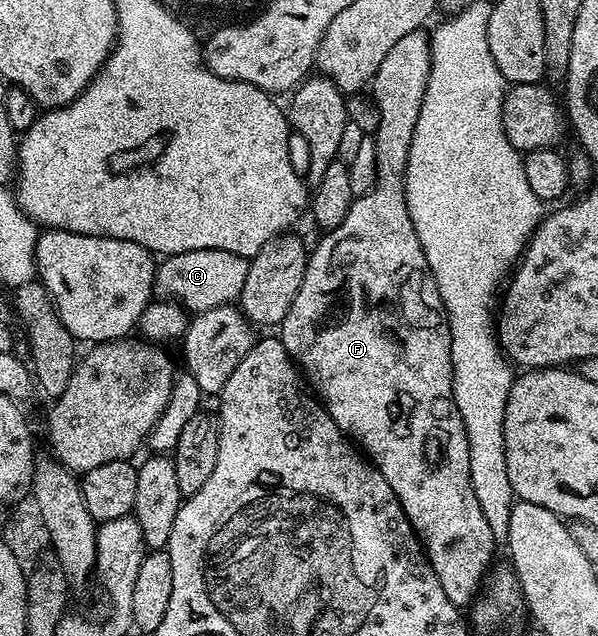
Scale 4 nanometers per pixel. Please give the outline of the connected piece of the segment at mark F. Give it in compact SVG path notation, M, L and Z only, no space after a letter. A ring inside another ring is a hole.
M426 28L409 31L409 35L404 35L389 51L389 55L385 55L385 59L381 59L381 67L377 67L375 78L371 80L369 86L370 100L380 112L380 125L373 134L375 142L373 184L367 192L358 194L354 198L348 209L348 214L345 215L345 219L342 219L340 225L336 229L324 232L323 238L316 243L315 249L313 245L310 250L305 267L305 279L301 279L301 288L293 299L293 307L289 307L281 326L281 340L289 351L292 361L299 366L306 384L317 394L323 408L333 419L333 423L337 423L339 430L362 450L366 460L370 461L377 471L381 471L381 475L385 475L385 483L389 483L389 487L393 487L393 495L401 503L415 536L418 537L419 544L422 545L423 552L427 555L427 562L430 563L437 575L437 583L441 583L449 603L467 607L478 595L485 580L485 574L492 568L491 556L495 553L497 542L493 530L485 519L483 508L473 491L473 483L471 482L467 432L463 417L457 411L457 403L453 395L455 372L451 366L451 332L447 322L447 312L441 303L441 295L437 291L437 283L433 279L429 263L425 259L421 239L417 239L417 231L413 231L413 219L409 219L409 207L403 190L403 176L407 170L409 147L413 143L417 115L421 115L421 103L425 99L425 87L429 83L430 70L431 38Z

